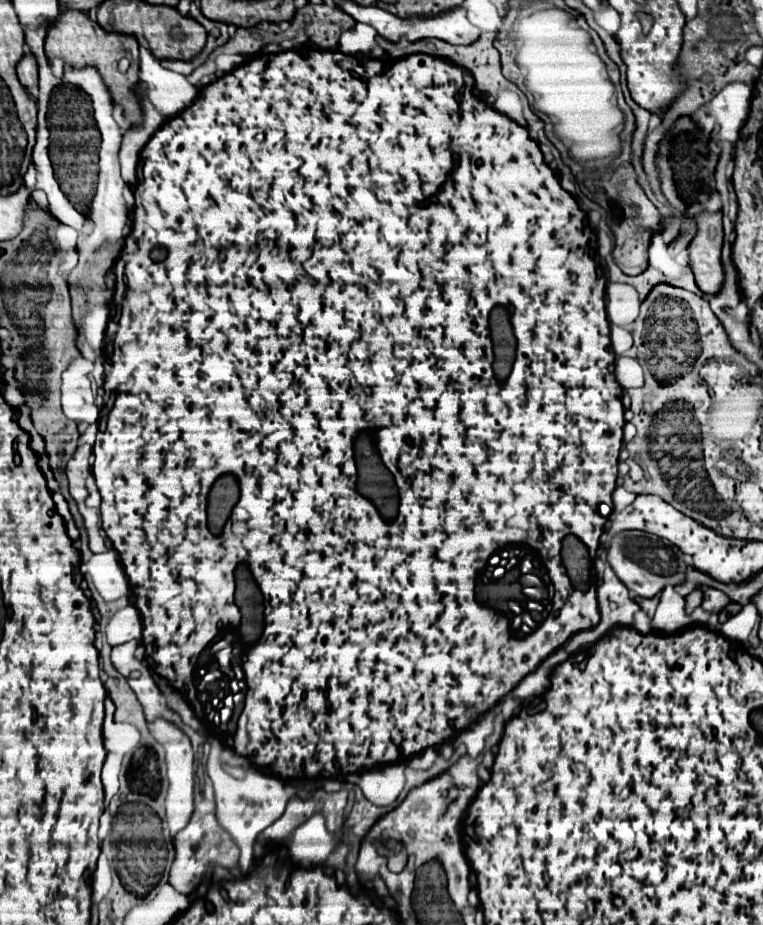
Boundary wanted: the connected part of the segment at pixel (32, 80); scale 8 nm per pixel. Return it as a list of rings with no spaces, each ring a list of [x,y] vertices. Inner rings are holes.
[[[24,54],[24,58],[18,64],[18,80],[28,90],[32,98],[38,96],[38,66],[32,54]]]

